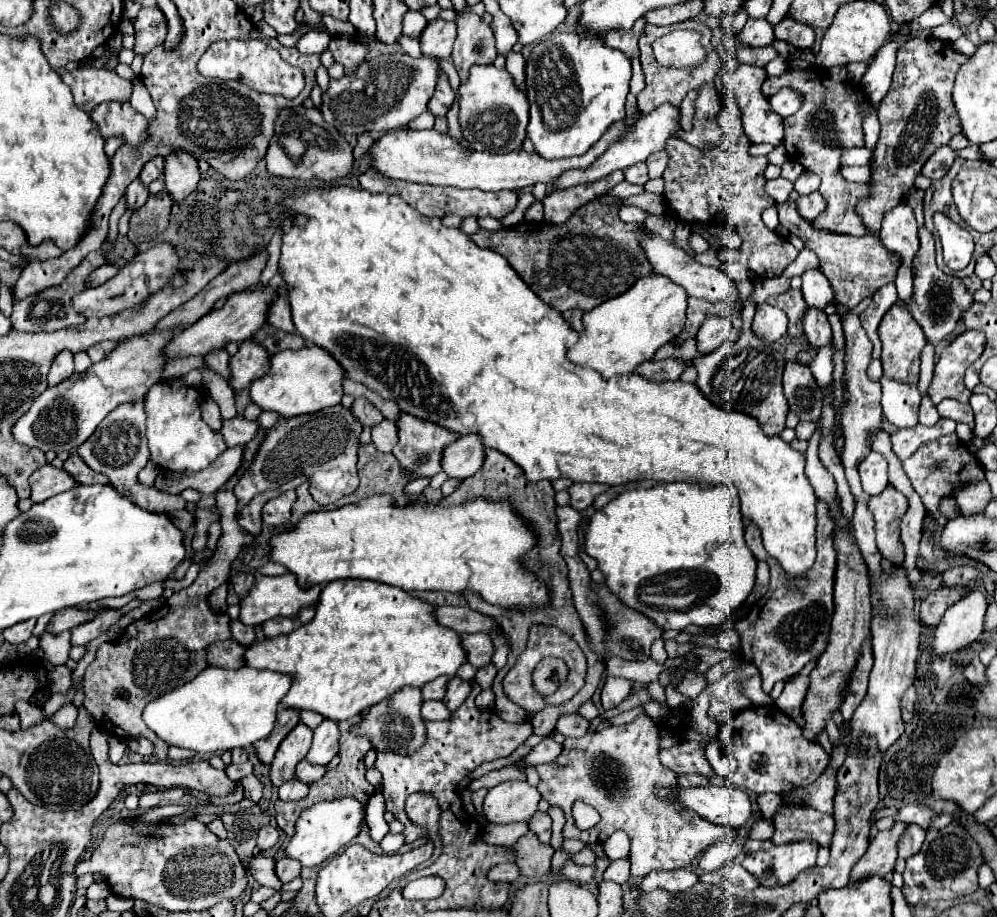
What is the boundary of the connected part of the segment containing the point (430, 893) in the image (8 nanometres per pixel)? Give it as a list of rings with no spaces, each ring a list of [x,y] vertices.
[[[424,877],[410,881],[403,889],[403,896],[409,900],[429,900],[439,897],[445,889],[441,877]]]

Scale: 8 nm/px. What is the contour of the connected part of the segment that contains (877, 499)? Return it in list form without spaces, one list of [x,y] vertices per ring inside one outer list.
[[[889,483],[881,495],[871,497],[869,507],[877,521],[877,547],[881,555],[891,563],[901,563],[905,559],[905,547],[899,525],[909,509],[909,501]]]

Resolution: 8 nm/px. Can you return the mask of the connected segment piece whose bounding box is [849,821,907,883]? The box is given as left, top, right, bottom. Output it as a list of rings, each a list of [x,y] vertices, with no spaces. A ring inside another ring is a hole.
[[[897,821],[891,829],[879,831],[871,839],[865,855],[853,865],[849,883],[859,883],[861,879],[867,879],[871,875],[885,877],[887,873],[891,873],[895,867],[895,859],[897,859],[897,841],[905,827],[907,823]]]

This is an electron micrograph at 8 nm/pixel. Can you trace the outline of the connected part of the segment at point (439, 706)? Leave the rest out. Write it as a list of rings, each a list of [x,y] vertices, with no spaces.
[[[431,701],[431,703],[423,703],[421,707],[421,715],[425,721],[445,721],[451,713],[449,709],[443,705],[443,701]]]

